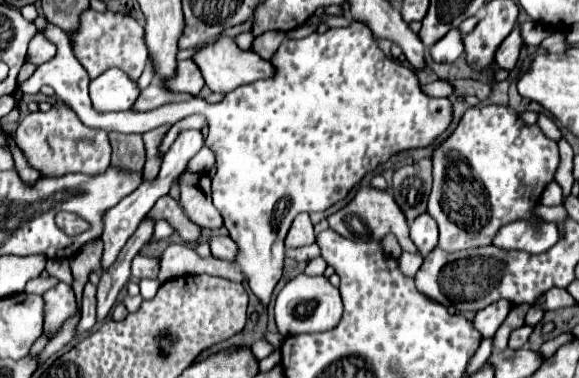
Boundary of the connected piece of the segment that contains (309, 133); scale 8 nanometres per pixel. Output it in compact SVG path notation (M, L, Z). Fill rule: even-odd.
M355 19L343 29L329 29L321 35L311 33L303 39L285 39L271 57L277 67L277 75L273 79L241 85L217 103L195 97L185 103L167 103L147 113L121 111L109 115L97 115L93 111L87 93L89 75L73 55L65 31L47 21L41 29L41 35L57 45L57 55L39 65L35 73L21 85L21 91L37 93L43 85L53 87L57 99L71 107L87 127L103 129L107 133L147 133L161 125L173 125L173 115L179 113L199 113L207 119L209 133L205 145L215 153L217 167L213 177L213 205L221 213L231 239L239 245L241 255L237 257L237 263L249 279L251 291L265 305L269 303L273 287L281 279L285 255L283 239L297 213L317 213L329 209L337 201L345 199L369 171L377 169L377 165L387 163L395 153L431 145L453 123L451 99L427 95L421 89L415 69L403 67L399 61L387 57L381 51L373 31Z

